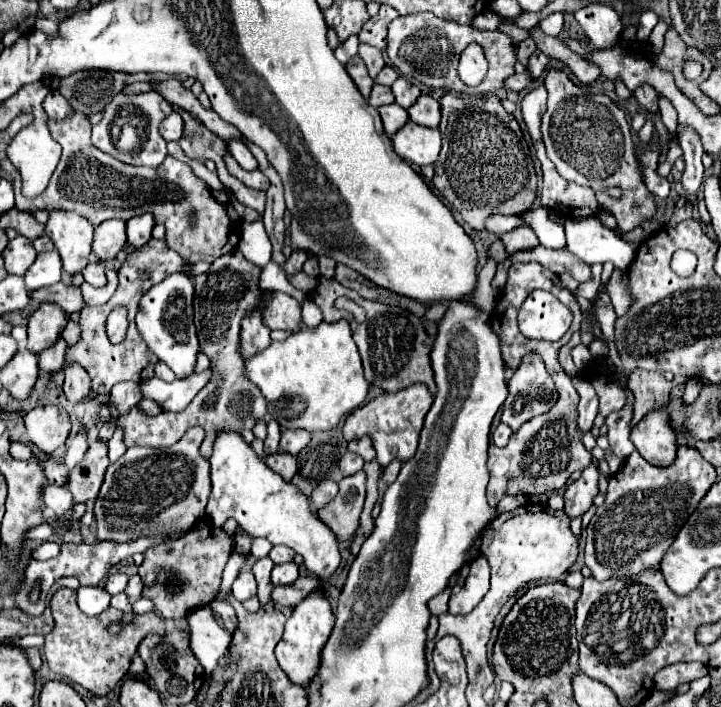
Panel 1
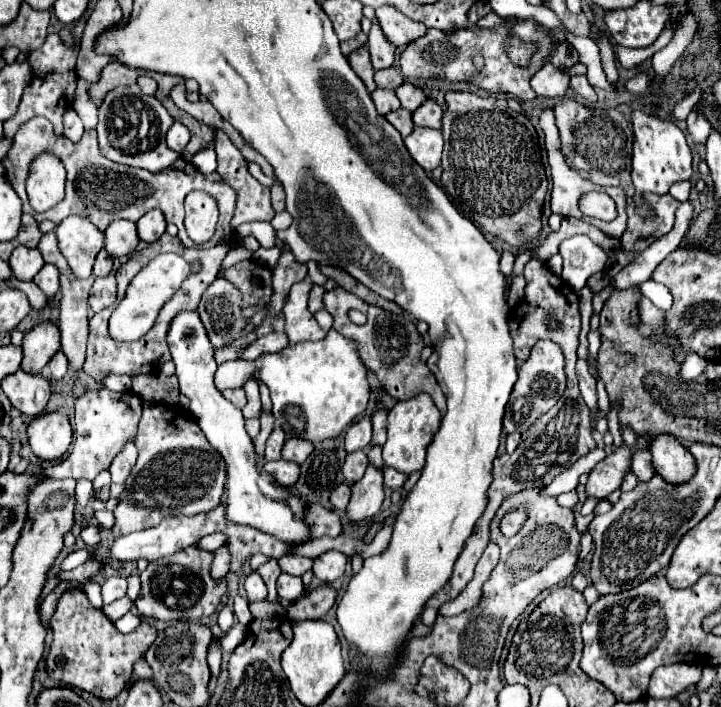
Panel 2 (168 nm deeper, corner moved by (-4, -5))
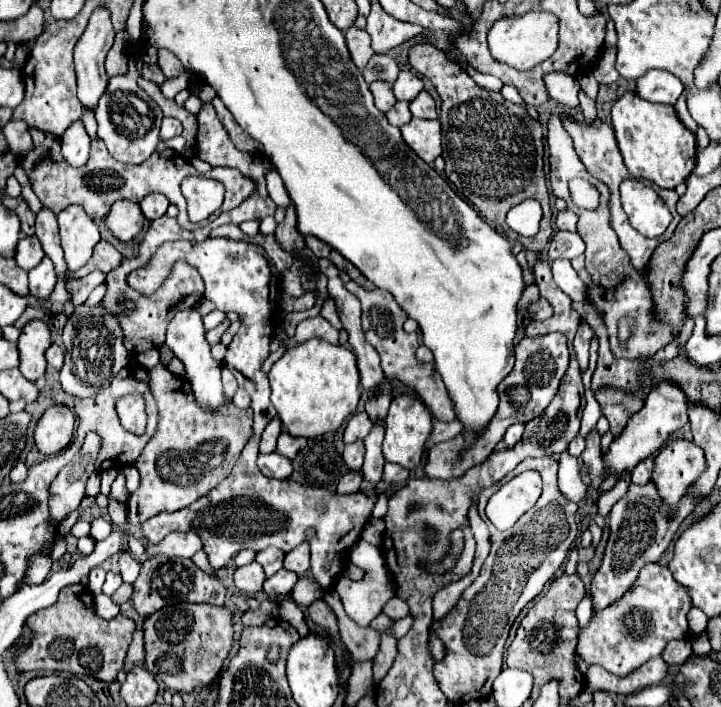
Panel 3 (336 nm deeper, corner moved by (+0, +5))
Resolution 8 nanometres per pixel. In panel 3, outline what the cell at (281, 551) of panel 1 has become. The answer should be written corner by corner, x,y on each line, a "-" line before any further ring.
301,544
285,556
285,570
303,576
309,570
309,546

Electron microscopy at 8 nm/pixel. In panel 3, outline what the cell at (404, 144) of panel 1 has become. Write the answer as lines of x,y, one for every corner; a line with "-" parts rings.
413,118
401,128
403,140
415,154
431,164
441,154
441,126
439,120
419,120

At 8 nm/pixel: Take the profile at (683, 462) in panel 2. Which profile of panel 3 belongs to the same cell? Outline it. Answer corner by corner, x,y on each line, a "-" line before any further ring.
687,440
667,442
653,462
653,482
667,506
675,506
705,470
703,450

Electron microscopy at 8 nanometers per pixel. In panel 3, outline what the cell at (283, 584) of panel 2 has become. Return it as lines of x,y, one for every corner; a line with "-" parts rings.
279,570
275,576
271,576
271,578
265,580
263,590
265,590
265,594
271,596
271,598
275,598
275,596
285,596
285,594
291,592
291,588
295,586
297,580
299,580
297,574
289,572
289,570

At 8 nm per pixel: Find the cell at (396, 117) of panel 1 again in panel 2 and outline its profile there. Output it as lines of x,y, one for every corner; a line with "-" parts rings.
399,108
397,112
389,112
385,118
399,130
399,134
401,134
403,138
407,138
407,136
411,134
411,130
413,130
413,120
411,120
411,112
409,112
409,110

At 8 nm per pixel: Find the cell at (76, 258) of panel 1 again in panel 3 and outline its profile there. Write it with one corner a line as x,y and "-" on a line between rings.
69,206
59,212
61,244
65,250
65,262
69,270
79,270
89,258
99,238
97,224
81,210
81,206

